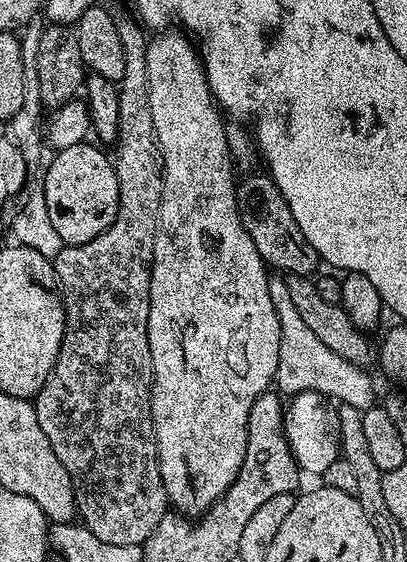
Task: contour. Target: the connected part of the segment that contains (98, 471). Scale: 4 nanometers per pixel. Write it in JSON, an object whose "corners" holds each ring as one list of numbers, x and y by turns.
{"corners":[[117,20,118,35,122,35,122,51,126,55,126,71,118,83,120,98,118,99,118,135,114,142,114,164,118,175,118,215,114,223,102,235,90,239,90,243,81,245,65,245,54,259,56,280,60,287,60,298,64,300,64,338,56,366,52,369,47,383,40,388,34,398,38,423,42,431,46,431,46,439,54,447,54,455,62,459,62,467,72,477,72,485,76,488,76,506,81,524,100,539,101,542,116,546,143,546,144,541,153,533,161,522,162,515,169,512,170,502,162,483,159,454,156,451,156,432,152,422,152,360,150,359,150,339,148,338,148,320,150,319,150,275,152,274,152,256,154,255,154,239,162,207,162,187,164,186,164,160,158,143,158,135,154,131,154,115,150,115,150,79,146,79,146,47,149,38,144,37,145,30,139,20]]}

